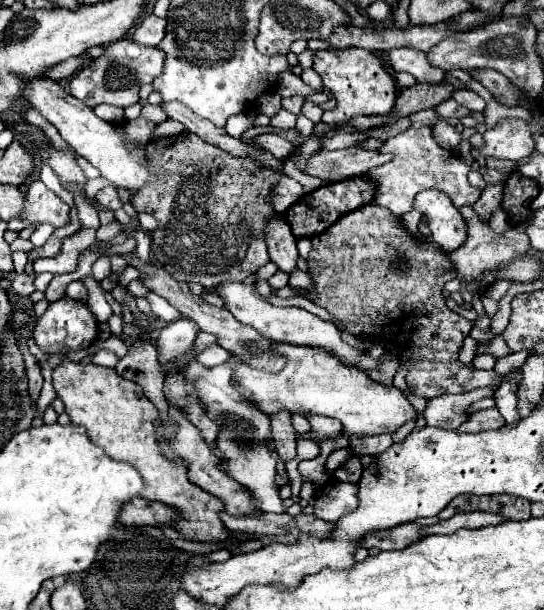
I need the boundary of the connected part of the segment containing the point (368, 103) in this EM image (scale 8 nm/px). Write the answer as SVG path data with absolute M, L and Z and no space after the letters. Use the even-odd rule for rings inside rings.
M348 48L348 50L318 50L314 54L314 66L312 66L320 78L324 88L336 98L336 108L324 112L322 122L336 124L346 122L356 114L376 116L376 114L390 114L396 102L396 84L394 78L382 68L380 60L360 48Z

